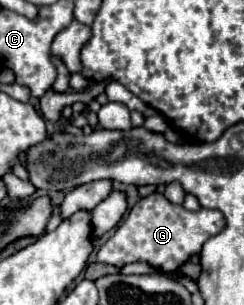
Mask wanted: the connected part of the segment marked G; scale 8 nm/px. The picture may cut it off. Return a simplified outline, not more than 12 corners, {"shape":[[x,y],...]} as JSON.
{"shape":[[140,199],[100,247],[172,273],[226,227],[218,209]]}

